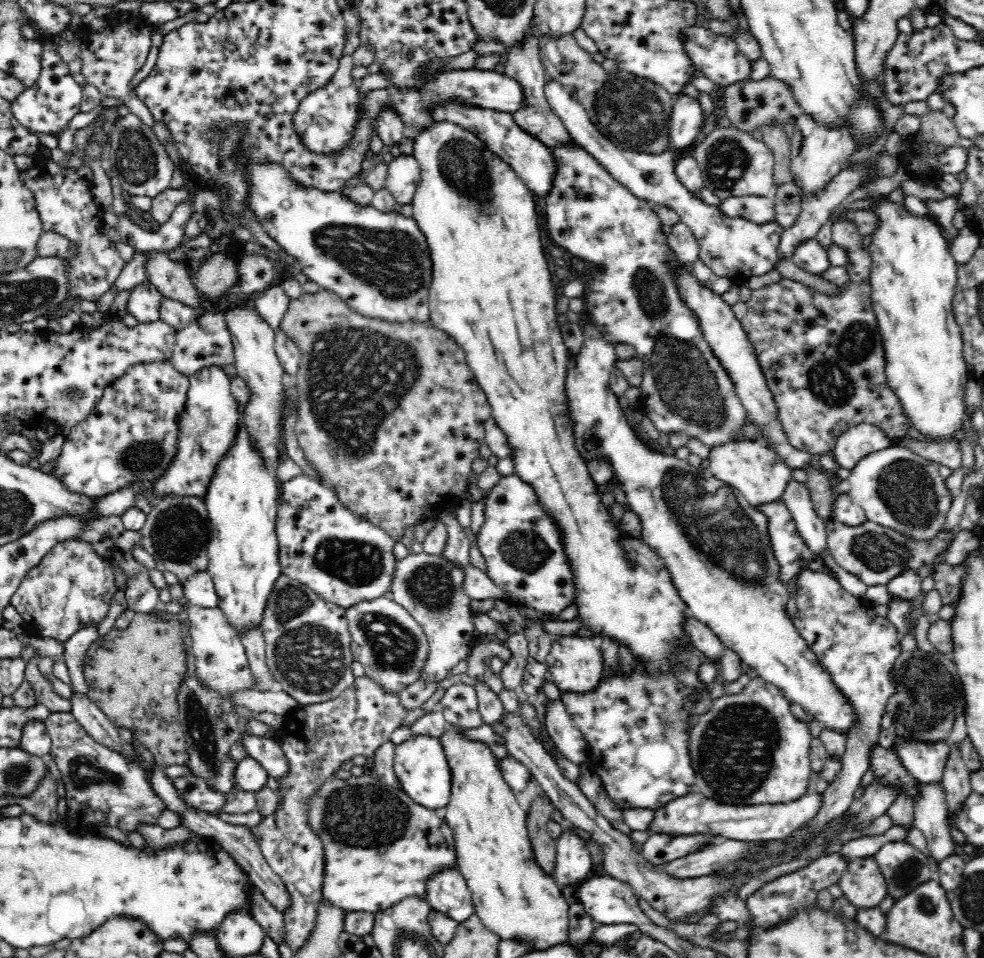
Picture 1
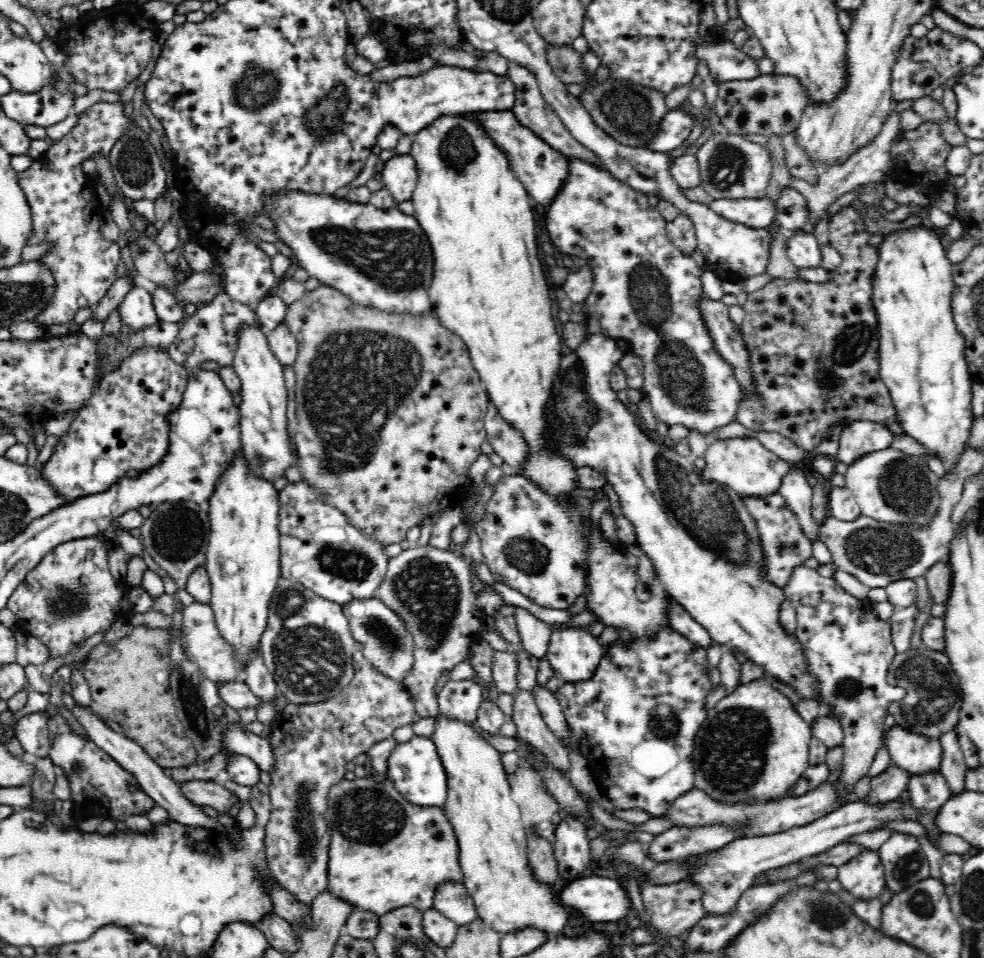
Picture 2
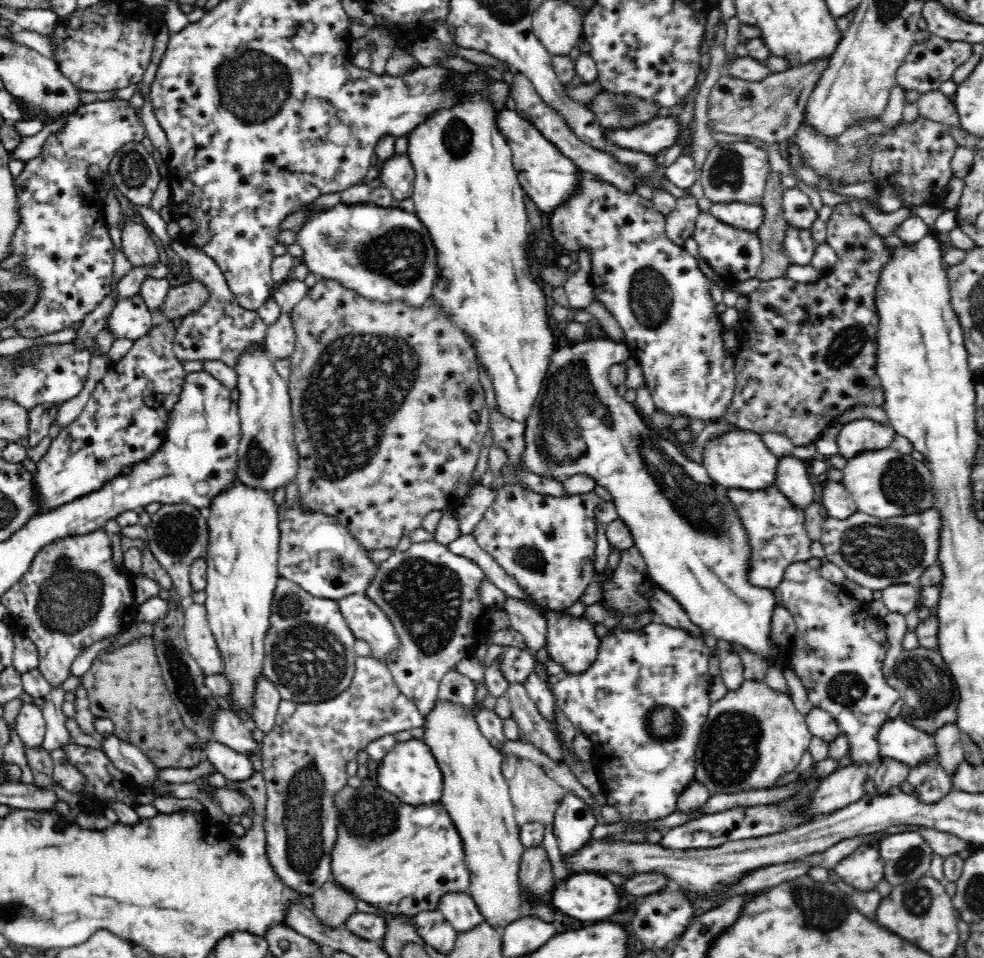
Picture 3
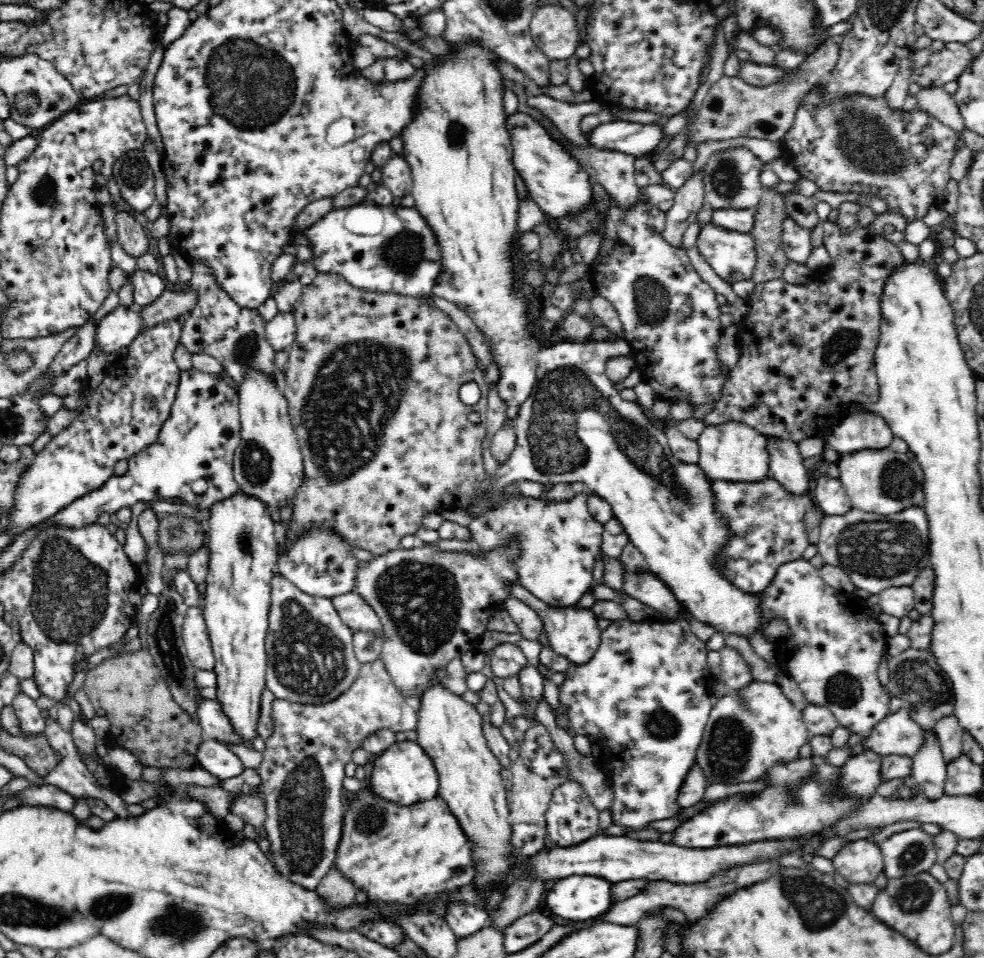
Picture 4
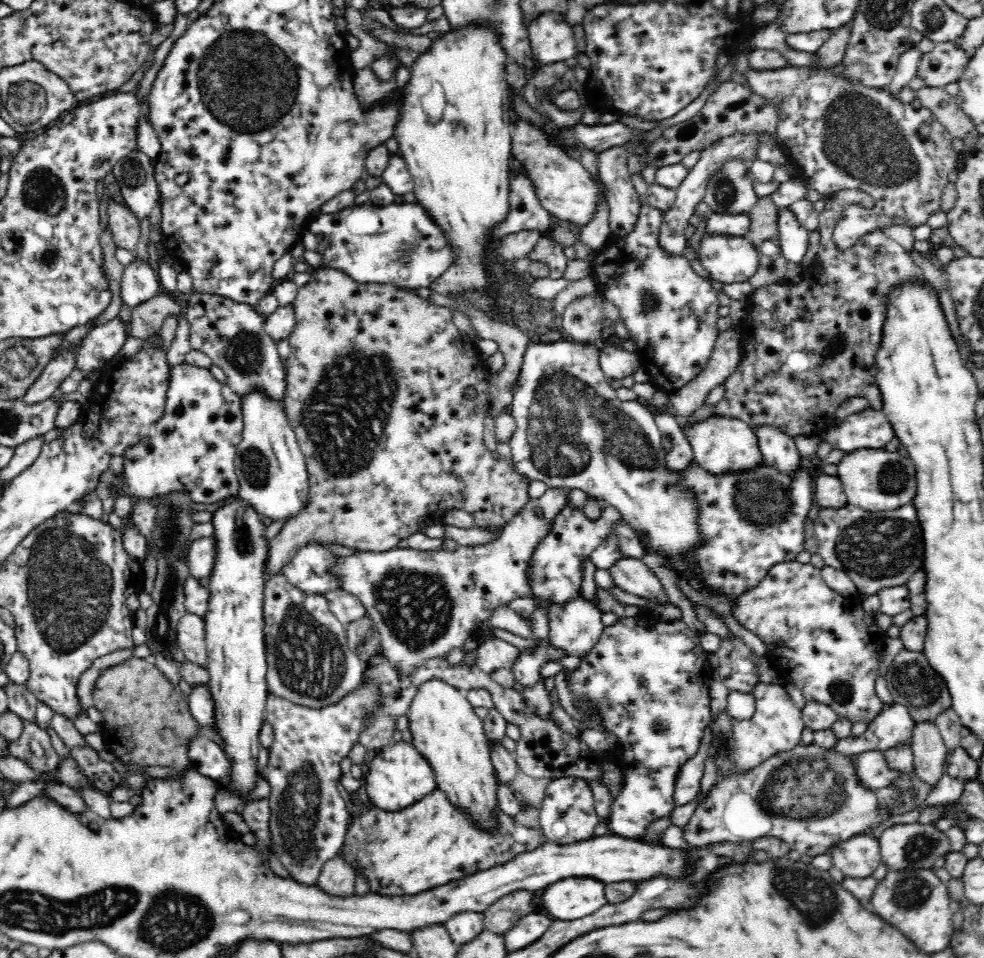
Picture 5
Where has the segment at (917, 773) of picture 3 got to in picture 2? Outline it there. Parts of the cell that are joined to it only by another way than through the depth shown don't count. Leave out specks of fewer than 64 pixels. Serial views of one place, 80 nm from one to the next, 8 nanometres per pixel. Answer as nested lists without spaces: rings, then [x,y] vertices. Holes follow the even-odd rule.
[[[939,770],[912,774],[907,784],[911,805],[919,814],[919,823],[928,830],[937,831],[934,816],[951,796],[949,784]]]

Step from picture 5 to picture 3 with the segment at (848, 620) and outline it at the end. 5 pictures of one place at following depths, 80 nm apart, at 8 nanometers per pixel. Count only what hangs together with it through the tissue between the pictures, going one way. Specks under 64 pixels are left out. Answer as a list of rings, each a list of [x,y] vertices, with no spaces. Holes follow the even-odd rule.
[[[806,561],[786,567],[783,580],[771,592],[776,598],[776,605],[785,607],[796,623],[796,633],[793,640],[784,646],[781,658],[788,661],[789,668],[804,685],[812,706],[829,712],[836,719],[839,729],[849,740],[851,762],[877,762],[880,757],[876,732],[889,718],[890,707],[901,698],[894,688],[888,686],[882,675],[882,660],[886,658],[890,646],[882,619],[871,613],[870,602],[851,597],[842,587],[834,586],[822,578],[819,570],[809,566]]]

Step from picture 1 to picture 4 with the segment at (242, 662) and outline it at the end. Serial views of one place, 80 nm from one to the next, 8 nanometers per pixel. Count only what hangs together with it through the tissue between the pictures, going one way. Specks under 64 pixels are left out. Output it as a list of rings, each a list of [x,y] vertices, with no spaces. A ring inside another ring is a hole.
[[[189,608],[184,618],[182,642],[190,661],[197,669],[211,670],[214,668],[214,655],[210,647],[203,610]]]

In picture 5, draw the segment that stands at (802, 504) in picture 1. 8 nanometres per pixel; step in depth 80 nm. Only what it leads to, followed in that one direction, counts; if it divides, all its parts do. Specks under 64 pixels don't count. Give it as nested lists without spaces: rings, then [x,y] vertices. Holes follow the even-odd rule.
[[[769,424],[752,426],[752,432],[758,439],[758,447],[762,458],[772,463],[772,468],[777,468],[784,474],[792,474],[806,459],[800,454],[792,437],[780,428]]]

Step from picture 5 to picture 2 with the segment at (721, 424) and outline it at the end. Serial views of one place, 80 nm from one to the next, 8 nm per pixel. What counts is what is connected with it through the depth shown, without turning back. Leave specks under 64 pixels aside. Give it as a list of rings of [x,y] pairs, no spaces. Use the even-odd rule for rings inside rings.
[[[732,436],[732,438],[711,440],[699,463],[708,479],[720,486],[732,488],[741,496],[774,494],[779,490],[782,476],[788,472],[790,464],[770,452],[752,436]]]

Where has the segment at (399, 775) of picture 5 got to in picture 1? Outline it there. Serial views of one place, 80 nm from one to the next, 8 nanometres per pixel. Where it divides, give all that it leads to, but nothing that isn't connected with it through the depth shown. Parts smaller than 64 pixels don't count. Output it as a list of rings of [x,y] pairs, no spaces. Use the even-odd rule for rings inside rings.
[[[412,735],[408,740],[395,746],[394,773],[400,789],[416,804],[432,810],[446,807],[450,800],[452,777],[450,767],[444,756],[440,739],[431,736]]]

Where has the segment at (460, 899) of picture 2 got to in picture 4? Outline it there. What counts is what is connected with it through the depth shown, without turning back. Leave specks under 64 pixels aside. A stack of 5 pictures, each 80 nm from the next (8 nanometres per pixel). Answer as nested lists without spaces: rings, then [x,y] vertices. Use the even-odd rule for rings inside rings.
[[[454,903],[448,907],[444,917],[460,940],[484,928],[489,916],[485,908],[474,907],[468,903]]]

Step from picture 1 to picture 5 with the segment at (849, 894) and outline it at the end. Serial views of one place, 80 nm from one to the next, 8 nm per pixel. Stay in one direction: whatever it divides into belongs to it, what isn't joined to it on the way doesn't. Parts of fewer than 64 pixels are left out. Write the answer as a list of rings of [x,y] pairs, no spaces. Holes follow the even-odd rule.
[[[858,834],[839,842],[829,855],[833,866],[845,876],[854,878],[870,876],[883,860],[878,839],[868,834]]]

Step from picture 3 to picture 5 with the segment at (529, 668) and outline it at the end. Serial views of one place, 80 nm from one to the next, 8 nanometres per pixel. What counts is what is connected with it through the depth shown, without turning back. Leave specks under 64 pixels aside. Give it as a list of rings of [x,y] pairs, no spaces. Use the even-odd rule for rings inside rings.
[[[495,636],[481,639],[478,646],[468,652],[473,655],[474,664],[480,670],[489,673],[496,668],[510,669],[518,656],[516,646]]]

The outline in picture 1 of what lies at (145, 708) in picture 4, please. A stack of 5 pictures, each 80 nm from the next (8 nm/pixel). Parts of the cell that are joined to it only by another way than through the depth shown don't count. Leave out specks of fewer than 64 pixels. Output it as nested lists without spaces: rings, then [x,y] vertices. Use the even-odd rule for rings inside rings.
[[[136,613],[126,630],[113,630],[102,638],[97,638],[84,655],[84,676],[88,683],[87,697],[116,727],[128,728],[133,742],[144,746],[154,757],[154,762],[165,768],[173,764],[186,764],[189,759],[187,740],[178,720],[177,688],[183,682],[186,672],[186,656],[182,642],[188,639],[189,626],[178,620],[159,622],[150,613]]]

